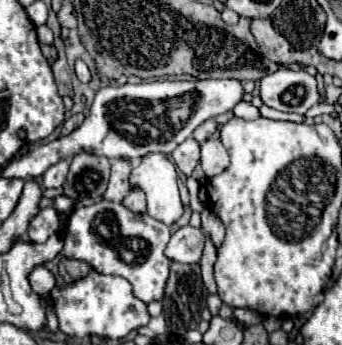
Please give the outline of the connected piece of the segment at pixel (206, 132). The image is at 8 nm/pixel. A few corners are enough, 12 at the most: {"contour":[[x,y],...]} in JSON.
{"contour":[[208,119],[194,131],[198,143],[210,139],[218,131],[218,123]]}

